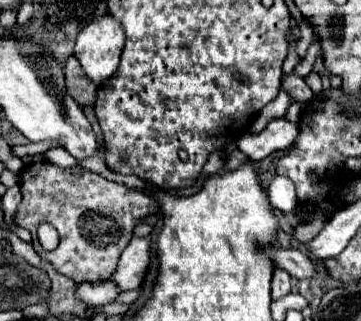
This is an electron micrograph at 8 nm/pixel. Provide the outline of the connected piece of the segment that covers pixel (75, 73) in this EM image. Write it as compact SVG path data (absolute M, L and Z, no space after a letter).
M70 55L66 65L66 87L68 91L72 93L72 97L76 99L76 103L80 107L88 107L88 105L94 105L94 99L96 99L96 85L92 85L86 77L84 77L84 71L80 69L80 63L76 63L76 57Z

